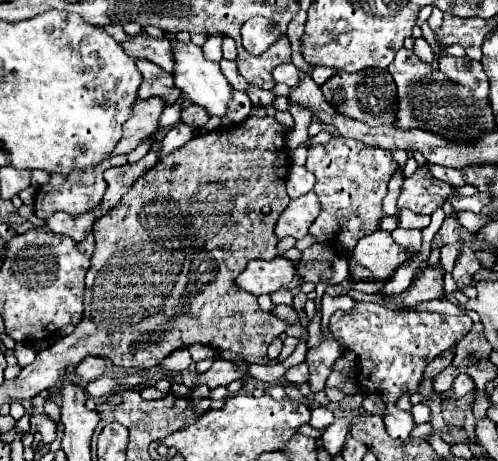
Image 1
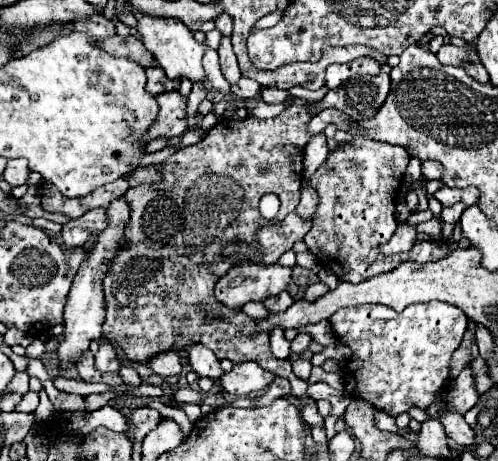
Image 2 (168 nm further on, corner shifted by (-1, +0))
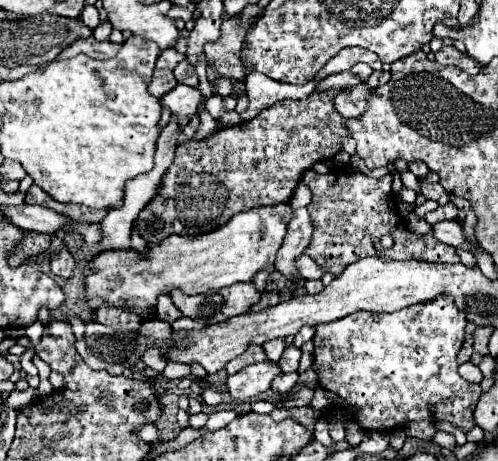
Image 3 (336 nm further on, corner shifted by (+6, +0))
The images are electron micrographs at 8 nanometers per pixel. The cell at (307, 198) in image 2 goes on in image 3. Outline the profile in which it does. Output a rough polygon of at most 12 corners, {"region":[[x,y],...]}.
{"region":[[305,207],[295,209],[285,241],[275,259],[277,271],[299,277],[295,257],[313,235]]}

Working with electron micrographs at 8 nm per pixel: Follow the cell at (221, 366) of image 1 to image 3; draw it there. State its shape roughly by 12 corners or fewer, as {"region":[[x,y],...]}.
{"region":[[253,363],[227,377],[227,391],[249,401],[281,373],[275,363]]}

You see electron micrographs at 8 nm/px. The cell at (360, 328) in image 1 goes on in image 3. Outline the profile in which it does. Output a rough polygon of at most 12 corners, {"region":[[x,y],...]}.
{"region":[[453,297],[315,327],[359,425],[473,423]]}

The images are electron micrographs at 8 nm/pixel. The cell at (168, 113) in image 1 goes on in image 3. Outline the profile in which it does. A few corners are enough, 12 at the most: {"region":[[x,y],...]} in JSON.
{"region":[[189,61],[175,67],[175,79],[197,87],[199,79]]}

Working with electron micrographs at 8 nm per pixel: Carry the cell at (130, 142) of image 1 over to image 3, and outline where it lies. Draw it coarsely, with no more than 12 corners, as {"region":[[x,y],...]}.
{"region":[[177,85],[161,105],[177,119],[179,129],[197,113],[199,89]]}

